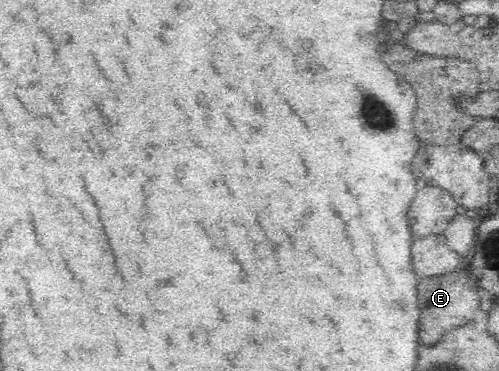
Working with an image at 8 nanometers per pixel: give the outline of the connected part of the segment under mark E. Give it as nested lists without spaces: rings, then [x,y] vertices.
[[[456,271],[455,273],[431,276],[420,279],[416,286],[418,296],[418,342],[420,344],[436,344],[447,332],[454,328],[473,321],[481,321],[480,297],[474,288],[468,286],[468,272]]]

